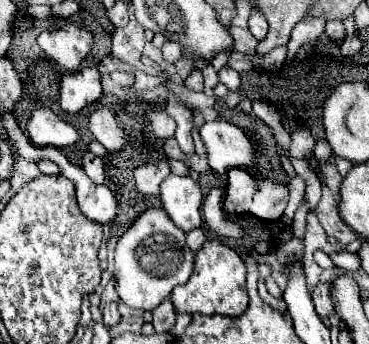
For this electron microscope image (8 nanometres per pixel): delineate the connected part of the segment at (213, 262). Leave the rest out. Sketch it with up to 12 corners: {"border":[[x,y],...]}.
{"border":[[207,241],[177,313],[239,317],[247,305],[245,263]]}

